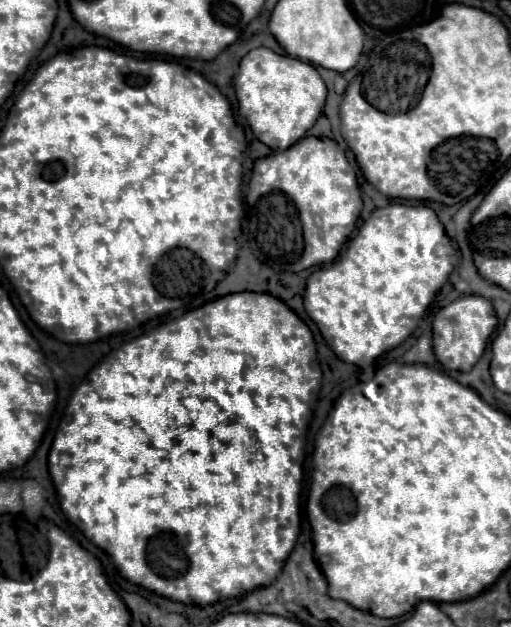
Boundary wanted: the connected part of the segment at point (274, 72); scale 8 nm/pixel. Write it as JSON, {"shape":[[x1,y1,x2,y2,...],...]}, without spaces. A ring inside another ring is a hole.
{"shape":[[254,48,242,58,234,88,238,114,248,122,254,136,274,152,282,152,298,142,322,114,326,100,326,84,314,66,276,54,270,48]]}

